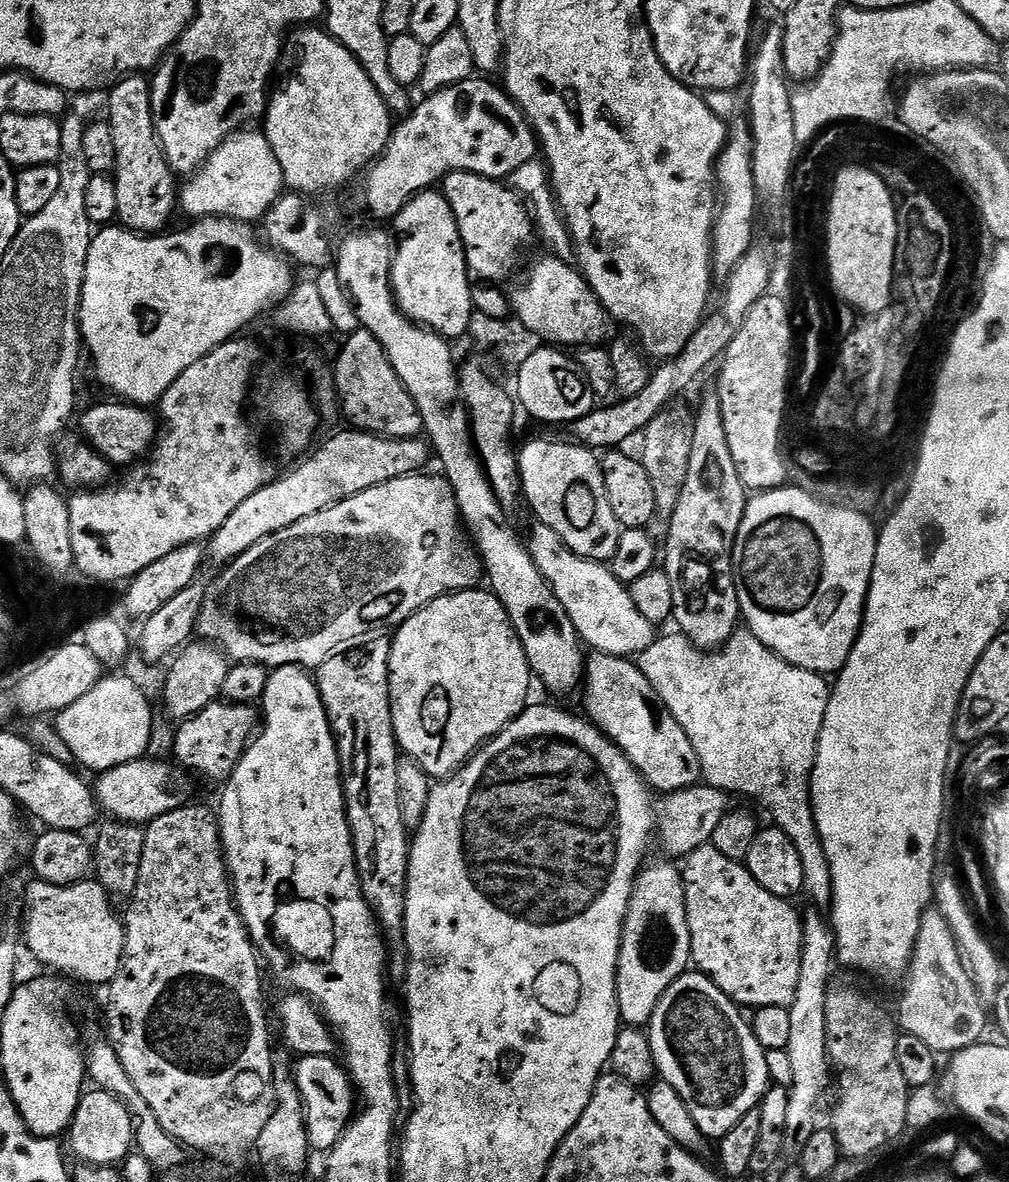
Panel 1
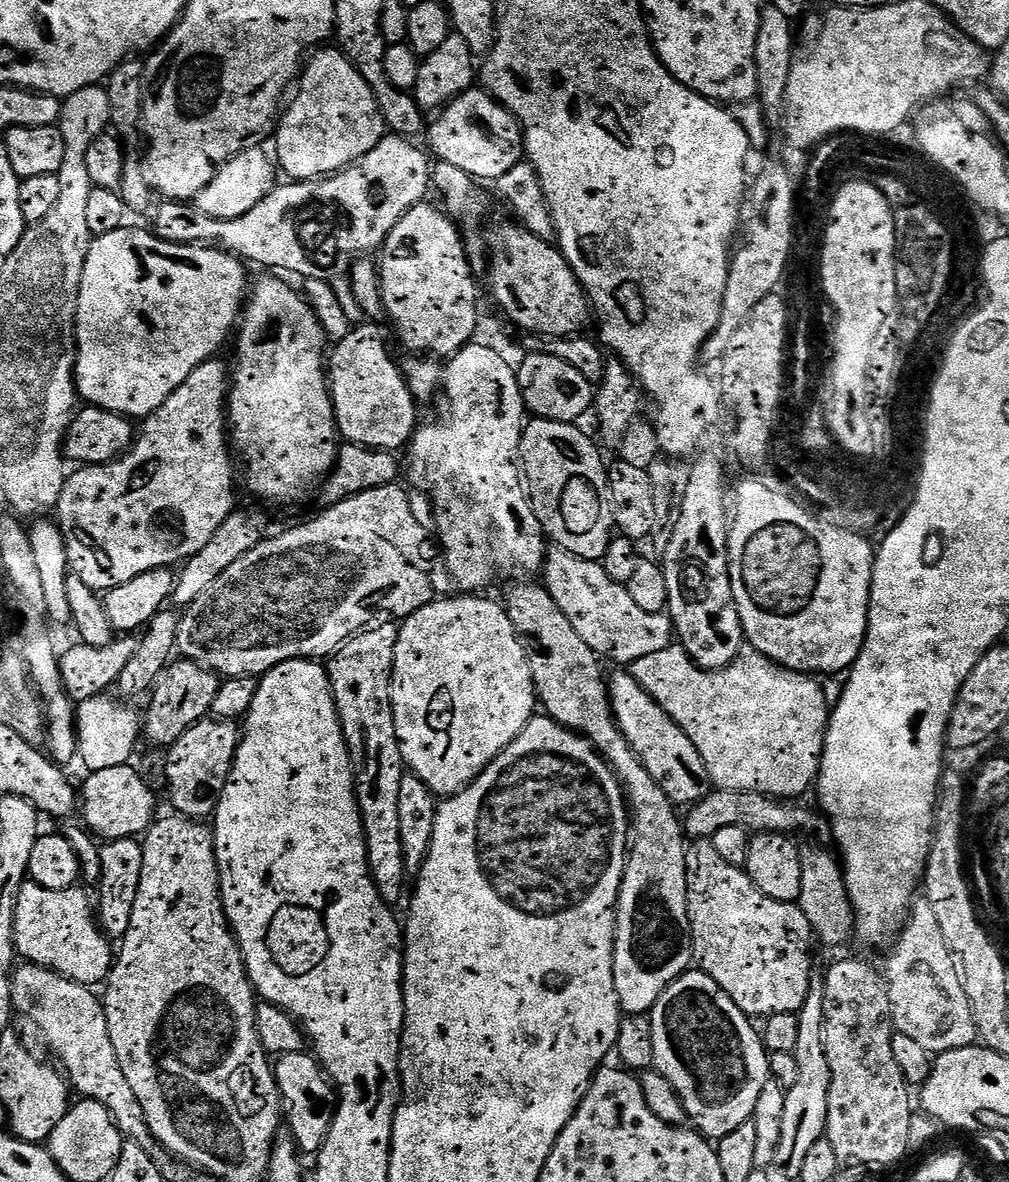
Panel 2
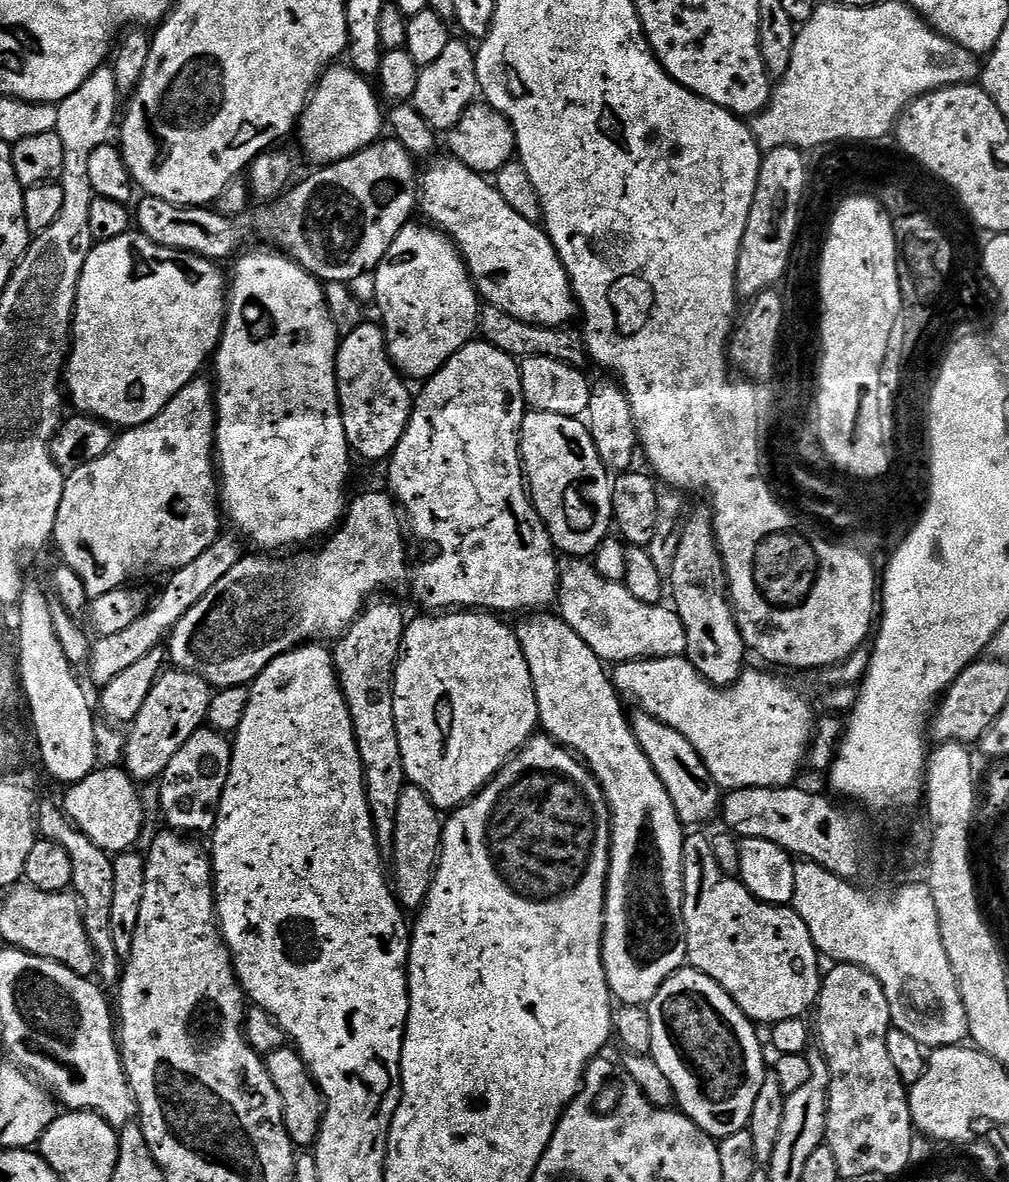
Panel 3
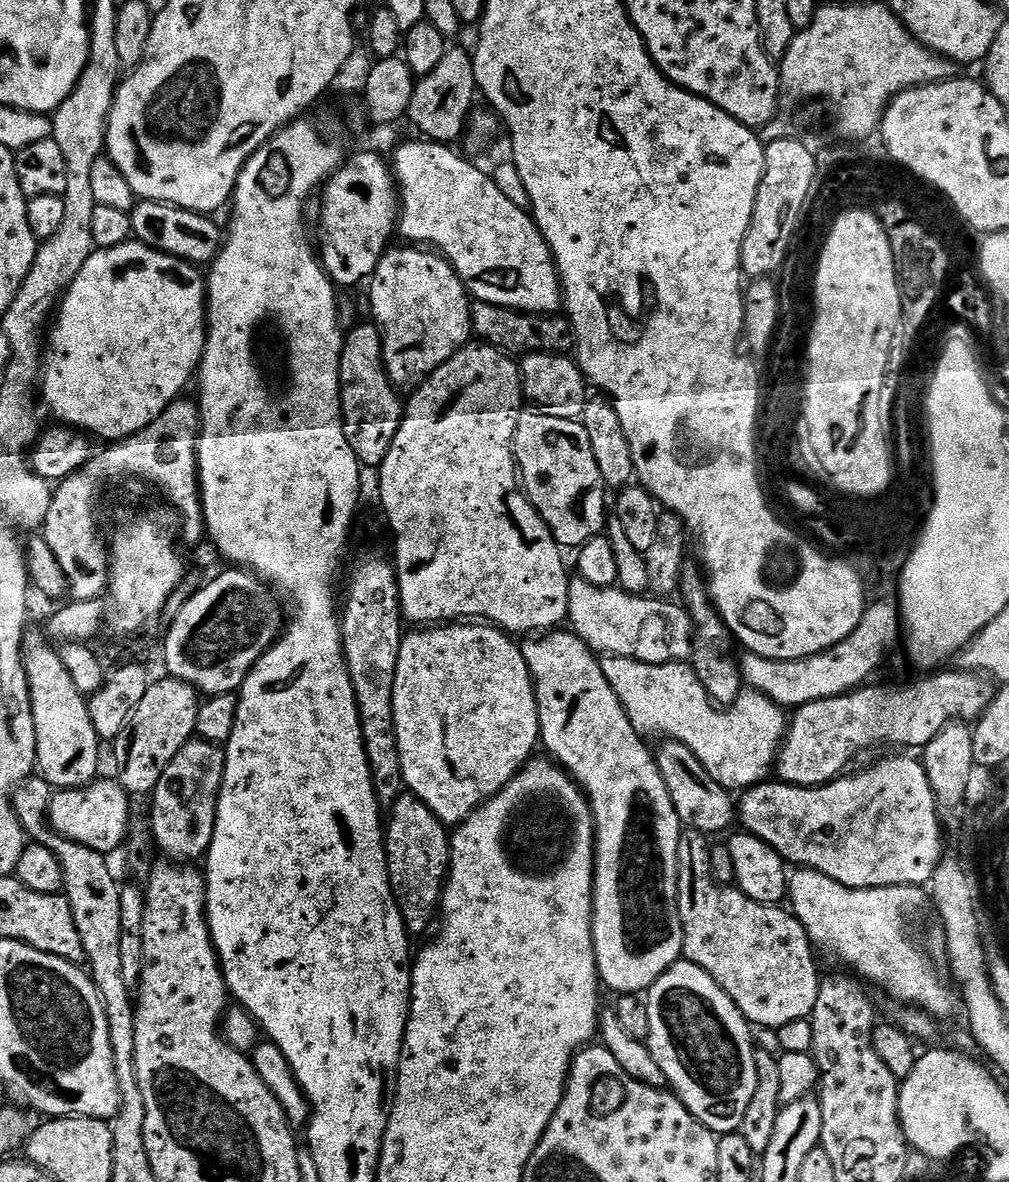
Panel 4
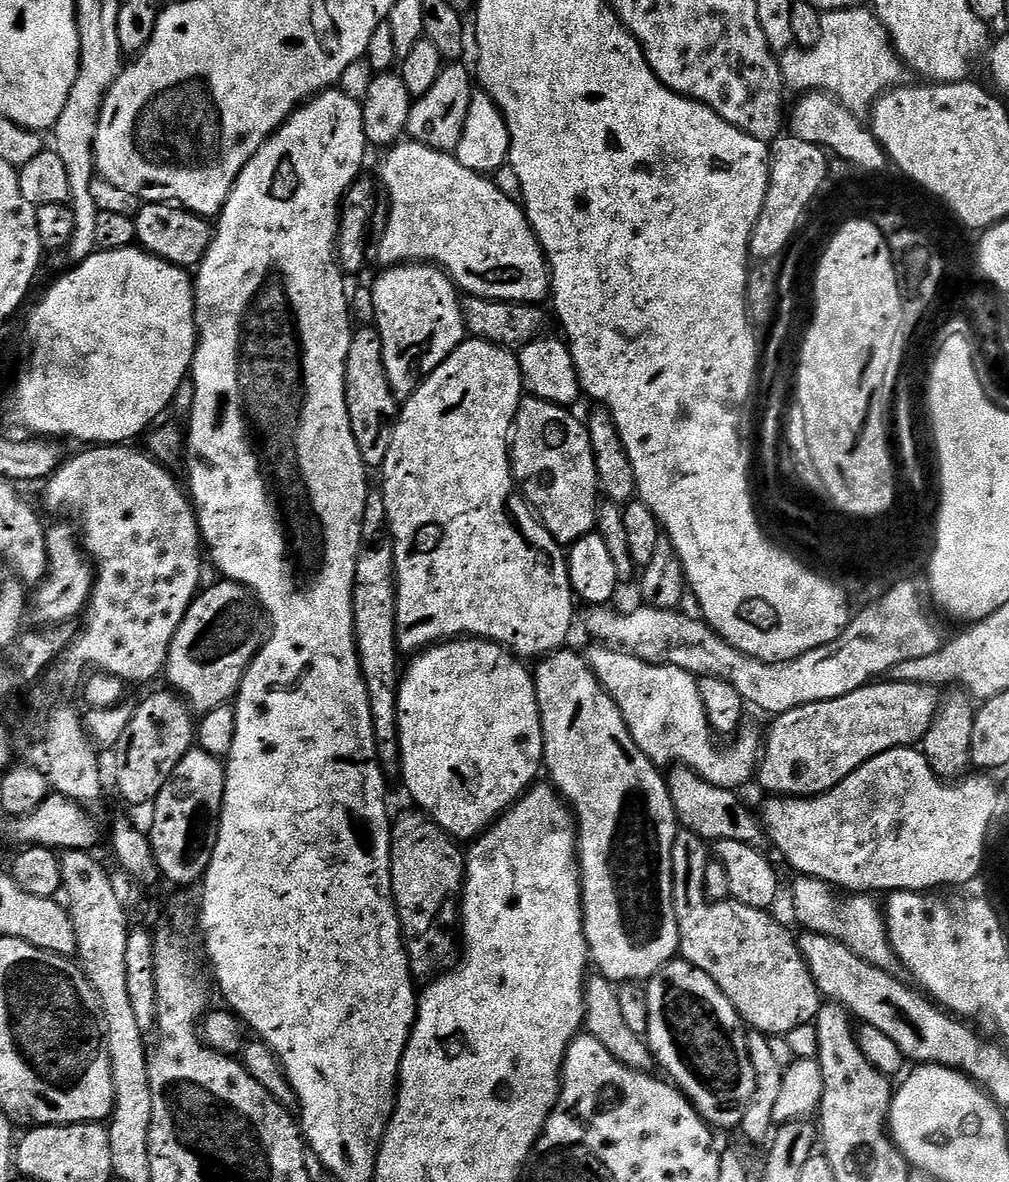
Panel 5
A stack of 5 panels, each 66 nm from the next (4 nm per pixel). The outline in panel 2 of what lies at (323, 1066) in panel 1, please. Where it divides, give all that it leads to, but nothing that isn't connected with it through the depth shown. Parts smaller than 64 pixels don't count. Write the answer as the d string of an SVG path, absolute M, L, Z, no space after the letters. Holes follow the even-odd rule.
M307 1051L291 1052L279 1057L275 1061L273 1072L286 1105L286 1122L287 1125L288 1122L290 1124L291 1137L303 1153L308 1152L310 1156L319 1153L335 1116L338 1098L335 1087L325 1074L319 1059Z

